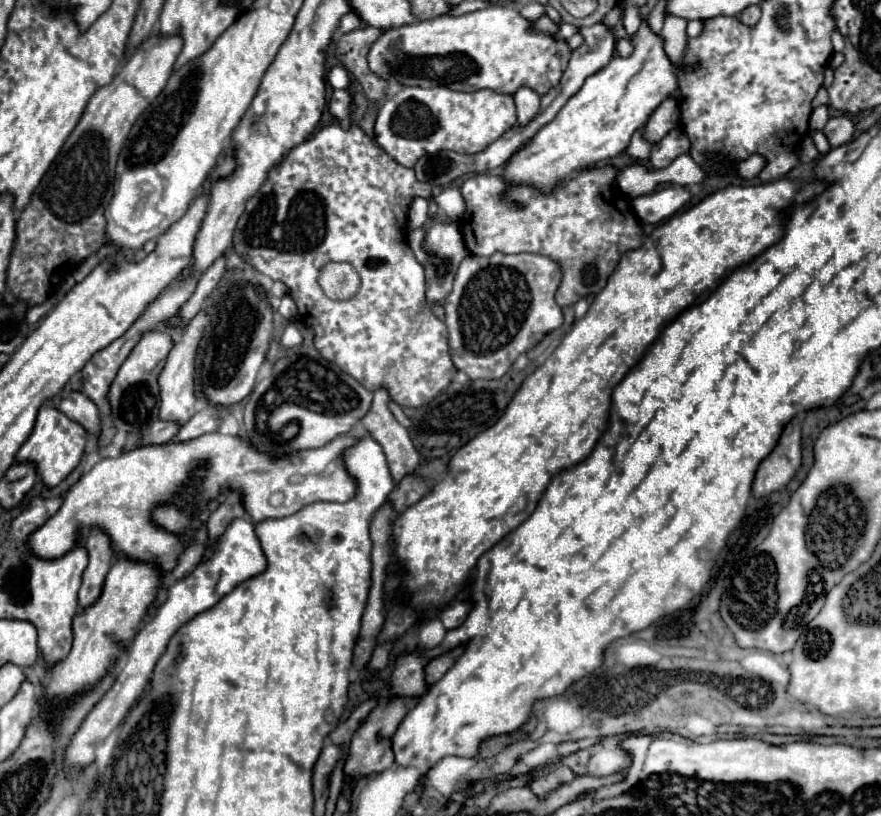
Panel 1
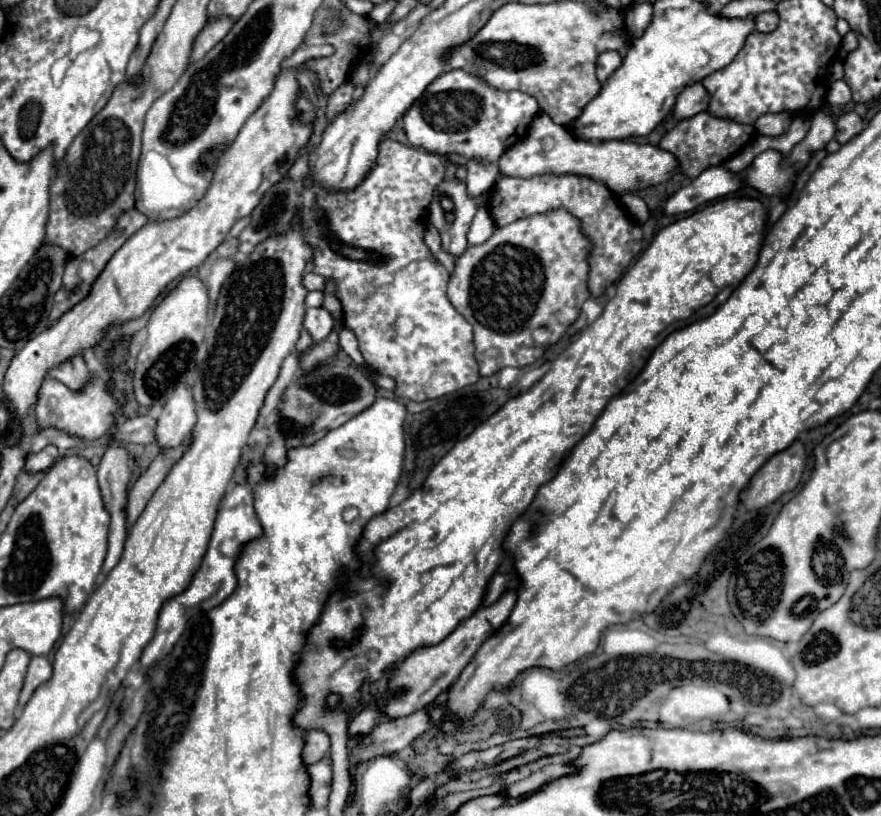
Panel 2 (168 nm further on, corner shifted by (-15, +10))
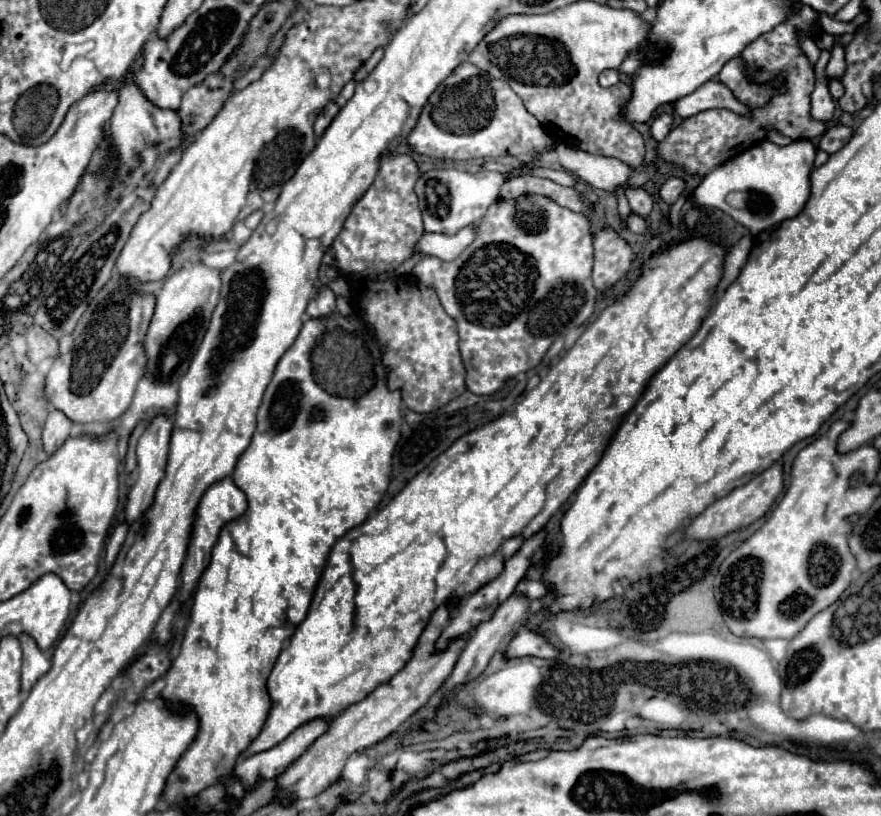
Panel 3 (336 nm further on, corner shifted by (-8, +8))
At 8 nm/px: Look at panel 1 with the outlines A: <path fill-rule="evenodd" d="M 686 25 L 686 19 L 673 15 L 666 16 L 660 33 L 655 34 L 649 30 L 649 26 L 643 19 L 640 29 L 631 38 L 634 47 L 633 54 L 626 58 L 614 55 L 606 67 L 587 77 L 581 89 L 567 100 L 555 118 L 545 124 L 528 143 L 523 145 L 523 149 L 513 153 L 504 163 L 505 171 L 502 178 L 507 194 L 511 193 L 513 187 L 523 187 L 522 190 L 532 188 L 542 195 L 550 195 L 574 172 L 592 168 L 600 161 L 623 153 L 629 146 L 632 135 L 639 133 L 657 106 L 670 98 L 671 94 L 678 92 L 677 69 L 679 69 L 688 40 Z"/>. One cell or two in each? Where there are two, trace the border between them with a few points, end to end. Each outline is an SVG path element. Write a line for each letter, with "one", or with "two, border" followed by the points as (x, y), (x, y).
A: two, border (659, 34), (664, 53), (676, 69)

